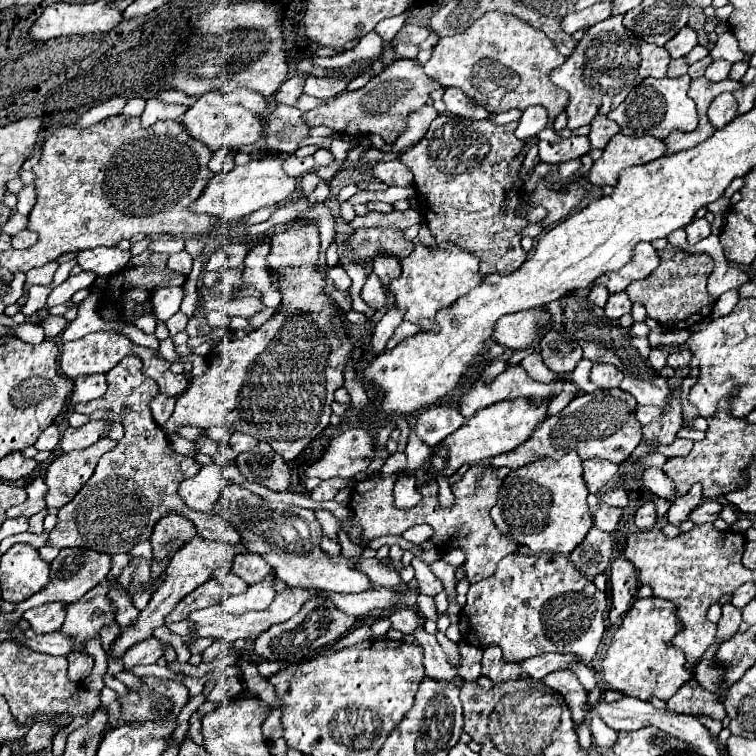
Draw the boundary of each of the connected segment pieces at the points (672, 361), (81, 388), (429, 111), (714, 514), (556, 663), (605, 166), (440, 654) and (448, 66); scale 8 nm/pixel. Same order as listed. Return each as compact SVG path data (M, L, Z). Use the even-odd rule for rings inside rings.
M680 349L672 355L668 355L668 365L672 369L684 369L684 367L690 365L690 359L692 359L692 353L688 349Z
M86 375L86 377L78 377L74 381L74 391L70 397L70 403L82 403L82 401L92 401L104 395L106 391L106 377L104 375Z
M424 105L422 109L414 111L414 113L408 117L408 123L410 123L410 125L408 125L406 131L402 133L402 139L398 139L394 145L384 147L384 151L404 151L404 149L416 145L416 143L426 135L426 131L428 131L430 123L436 119L436 115L438 115L438 111L436 111L432 105Z
M706 499L706 501L702 501L702 503L692 511L690 521L694 521L696 525L702 525L702 523L714 523L714 521L718 519L720 511L722 511L722 505L720 505L718 501Z
M546 653L538 657L530 657L526 661L520 661L520 667L532 677L532 679L542 679L548 673L556 669L570 669L572 663L576 663L578 657L572 653Z
M622 133L614 135L608 145L604 147L604 153L598 161L594 161L592 169L588 171L588 181L592 185L604 187L604 185L616 185L618 173L632 165L644 165L650 163L666 153L664 141L656 137L626 137Z
M420 627L414 633L418 645L424 649L424 667L426 667L426 675L434 681L444 681L444 683L452 683L456 687L462 687L462 679L458 677L458 673L454 671L454 667L450 665L446 653L442 651L442 647L438 645L434 635L426 635L426 631Z
M486 13L474 21L464 33L442 37L434 47L424 73L442 87L462 89L476 105L490 113L504 113L510 109L524 111L532 105L548 109L550 119L556 119L566 103L568 93L550 81L550 73L566 61L546 37L544 31L534 29L526 21L508 13Z

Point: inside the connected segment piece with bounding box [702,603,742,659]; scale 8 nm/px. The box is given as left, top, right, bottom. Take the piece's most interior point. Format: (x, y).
(731, 618)

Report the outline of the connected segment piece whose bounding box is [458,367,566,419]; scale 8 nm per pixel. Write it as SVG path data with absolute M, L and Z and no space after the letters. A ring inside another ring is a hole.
M510 367L498 377L492 379L492 383L484 383L480 377L472 381L472 387L458 399L458 411L470 419L478 409L490 407L504 399L514 397L530 397L536 403L542 403L544 399L558 395L564 387L566 379L554 381L554 383L538 383L532 381L522 367Z

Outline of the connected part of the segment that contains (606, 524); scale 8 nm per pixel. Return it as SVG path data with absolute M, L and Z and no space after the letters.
M598 505L594 511L592 511L592 519L594 519L594 525L602 531L614 531L614 527L618 525L620 521L620 515L622 515L622 509L616 509L616 507L606 507L606 505Z

